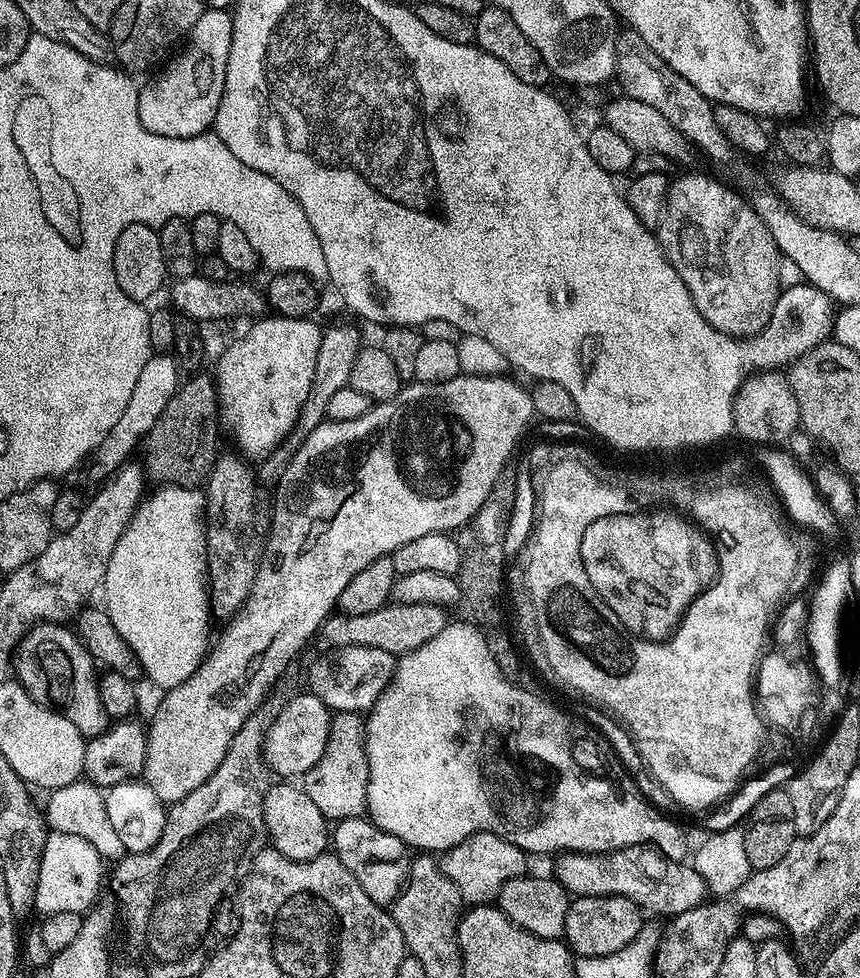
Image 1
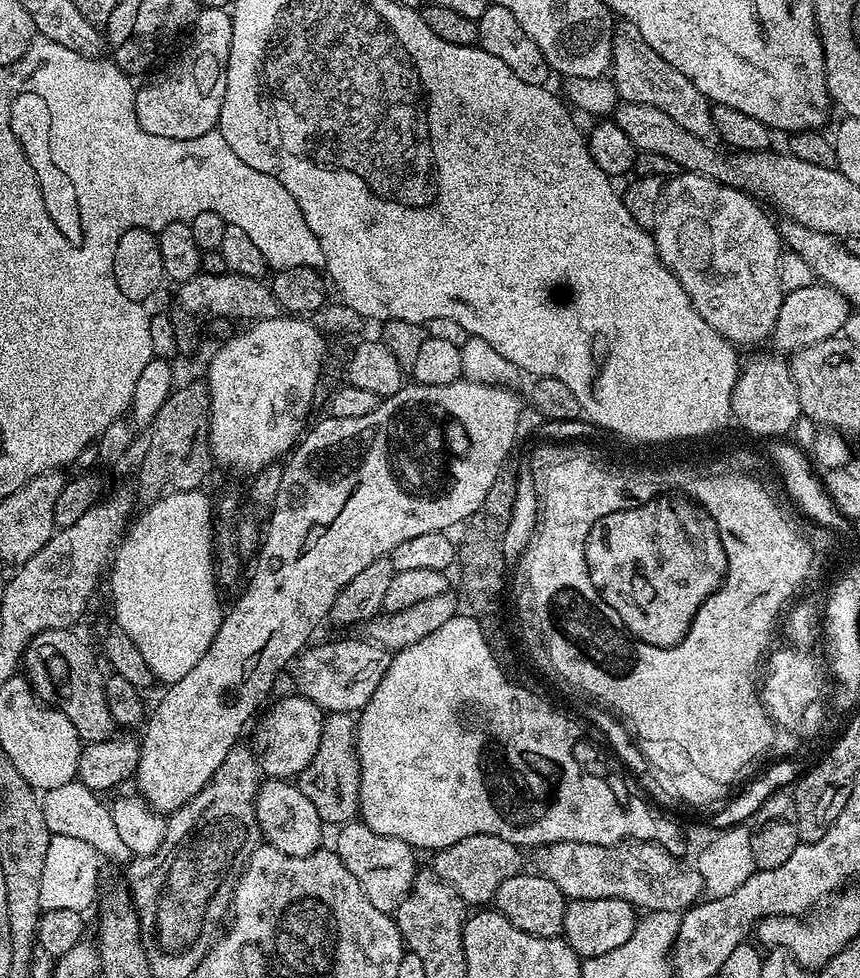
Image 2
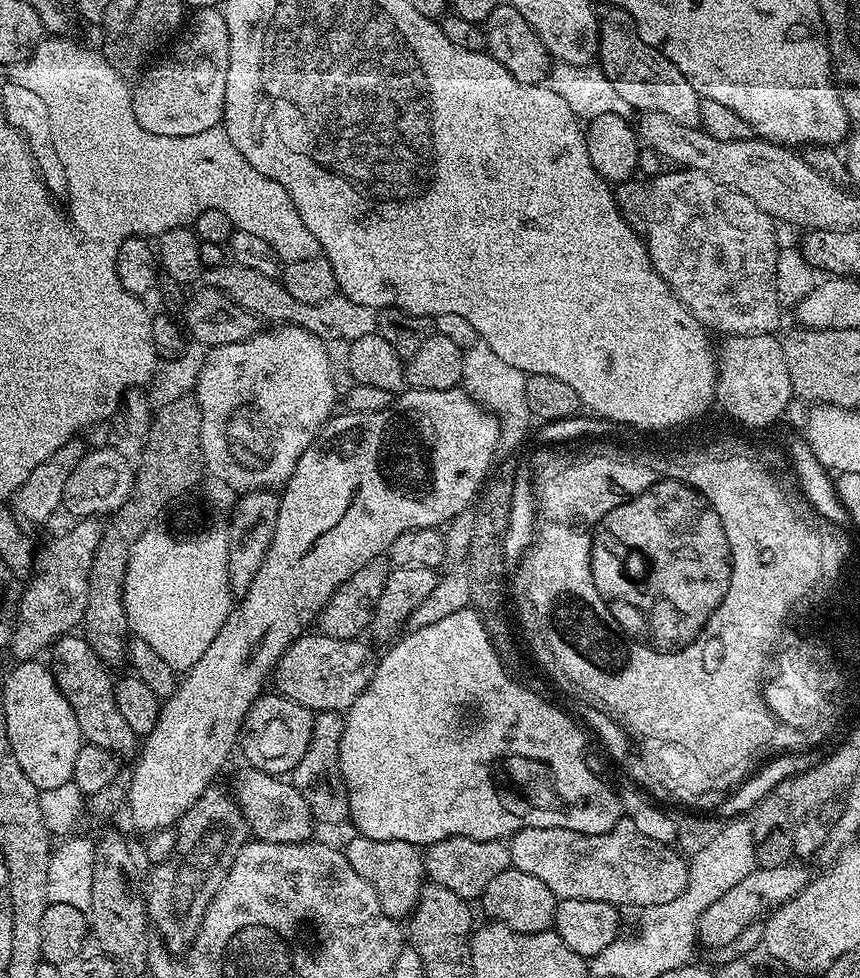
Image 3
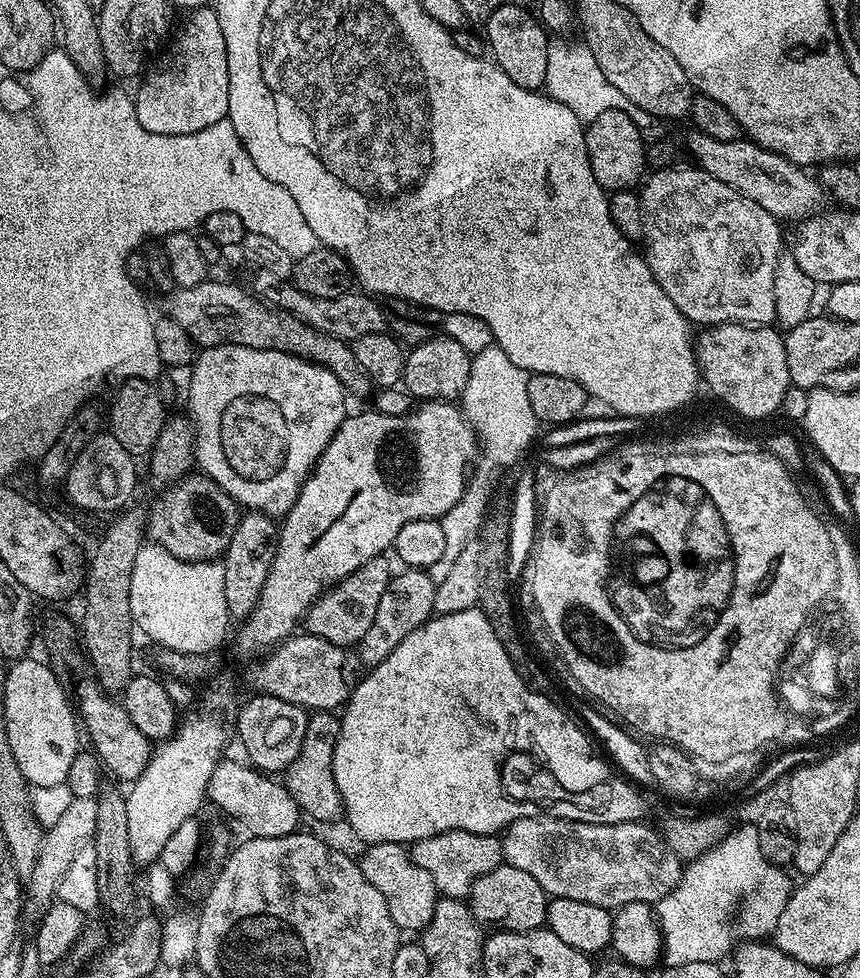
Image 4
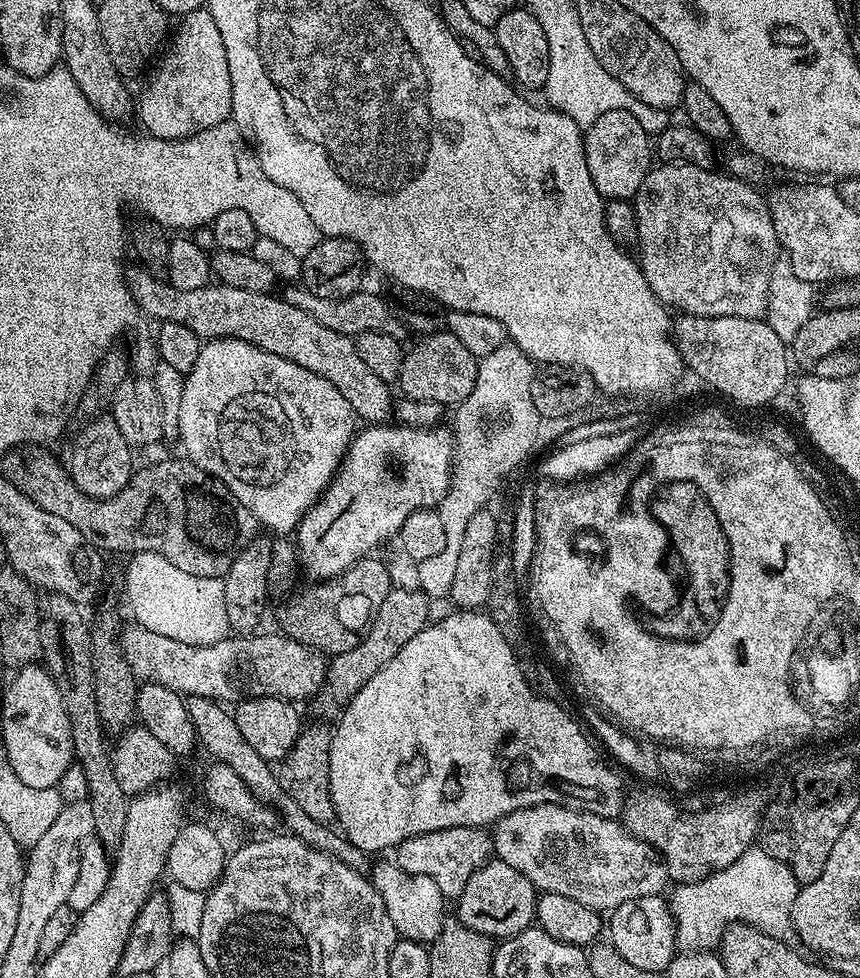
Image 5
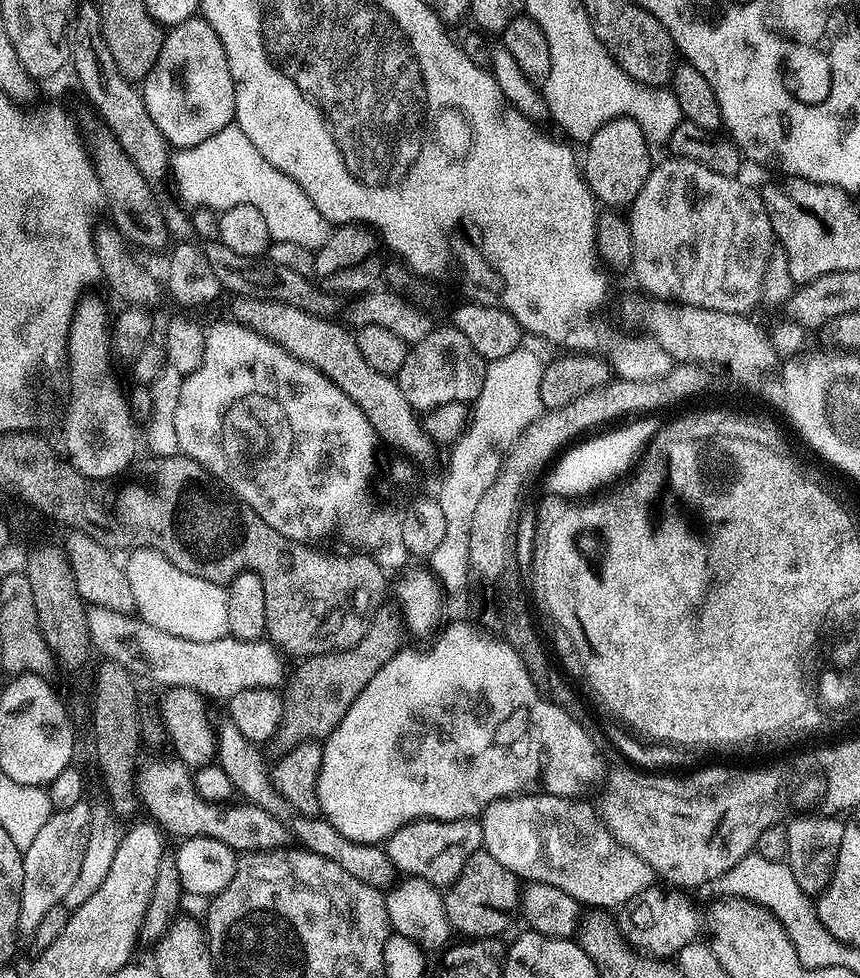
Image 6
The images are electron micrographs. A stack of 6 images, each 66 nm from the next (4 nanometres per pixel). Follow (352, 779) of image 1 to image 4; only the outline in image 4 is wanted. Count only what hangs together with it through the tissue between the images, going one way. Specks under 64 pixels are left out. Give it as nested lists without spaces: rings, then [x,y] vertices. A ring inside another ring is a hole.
[[[316,710],[309,715],[306,722],[306,734],[302,738],[302,750],[298,750],[298,758],[290,762],[290,766],[282,773],[282,783],[293,796],[294,802],[305,817],[317,820],[320,824],[332,824],[344,815],[342,794],[338,794],[338,782],[334,782],[334,746],[340,733],[340,716],[332,710]]]

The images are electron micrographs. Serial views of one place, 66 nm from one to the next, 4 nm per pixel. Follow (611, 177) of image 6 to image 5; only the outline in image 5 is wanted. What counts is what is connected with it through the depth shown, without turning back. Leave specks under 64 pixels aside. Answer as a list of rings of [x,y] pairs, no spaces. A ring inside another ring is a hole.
[[[621,108],[606,110],[606,114],[587,125],[583,138],[586,166],[590,170],[590,179],[594,181],[594,190],[598,190],[605,201],[635,198],[654,167],[654,144],[650,133],[642,130],[638,118]]]

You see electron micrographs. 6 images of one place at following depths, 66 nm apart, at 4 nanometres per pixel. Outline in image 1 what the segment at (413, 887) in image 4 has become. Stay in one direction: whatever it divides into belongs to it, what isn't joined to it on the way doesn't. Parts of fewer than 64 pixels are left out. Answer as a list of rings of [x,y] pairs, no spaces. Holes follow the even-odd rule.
[[[355,816],[339,821],[331,829],[330,844],[342,866],[346,866],[350,874],[354,874],[358,886],[366,890],[374,903],[381,906],[391,905],[404,889],[404,882],[408,879],[410,849],[401,840],[394,838],[394,834],[373,824],[371,819]]]

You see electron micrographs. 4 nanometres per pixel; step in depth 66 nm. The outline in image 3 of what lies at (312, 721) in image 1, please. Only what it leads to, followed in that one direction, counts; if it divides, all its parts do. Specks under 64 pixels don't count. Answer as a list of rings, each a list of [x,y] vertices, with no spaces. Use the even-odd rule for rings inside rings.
[[[260,695],[254,702],[254,706],[250,706],[250,710],[240,727],[238,748],[239,751],[244,751],[244,756],[249,760],[250,763],[248,764],[253,769],[264,771],[268,775],[284,778],[294,770],[294,766],[298,766],[298,762],[302,762],[302,754],[306,754],[306,748],[310,746],[314,713],[306,706],[294,702],[289,696],[268,695]]]

